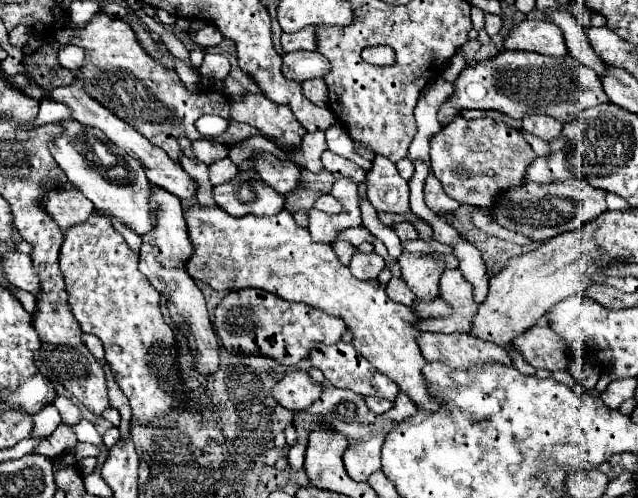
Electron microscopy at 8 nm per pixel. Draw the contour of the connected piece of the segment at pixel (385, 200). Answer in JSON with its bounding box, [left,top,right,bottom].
[367,155,409,215]

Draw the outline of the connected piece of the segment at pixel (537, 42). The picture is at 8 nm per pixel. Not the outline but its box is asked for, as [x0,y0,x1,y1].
[505,19,567,57]

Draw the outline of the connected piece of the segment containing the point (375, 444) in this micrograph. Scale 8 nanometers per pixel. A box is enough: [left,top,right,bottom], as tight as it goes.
[345,433,385,481]

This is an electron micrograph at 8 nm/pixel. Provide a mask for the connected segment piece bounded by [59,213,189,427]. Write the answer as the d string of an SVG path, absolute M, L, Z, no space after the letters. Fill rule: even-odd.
M91 213L85 223L69 227L59 251L71 313L85 333L101 339L115 383L129 399L131 427L173 421L169 413L189 401L179 373L175 333L161 315L161 293L137 269L137 263L139 255L127 247L109 217L99 213Z

